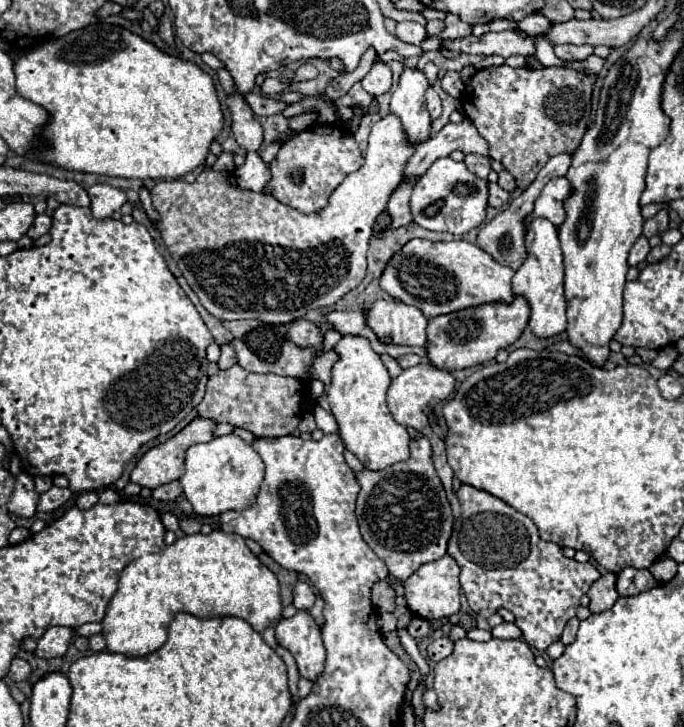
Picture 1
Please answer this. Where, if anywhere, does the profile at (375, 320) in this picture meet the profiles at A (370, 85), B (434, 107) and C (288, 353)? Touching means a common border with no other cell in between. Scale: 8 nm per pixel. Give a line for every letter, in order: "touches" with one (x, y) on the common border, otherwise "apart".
A: apart
B: apart
C: apart

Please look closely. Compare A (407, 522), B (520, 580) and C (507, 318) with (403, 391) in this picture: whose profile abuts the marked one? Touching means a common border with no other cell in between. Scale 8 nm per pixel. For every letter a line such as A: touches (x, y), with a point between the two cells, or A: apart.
A: touches (439, 476)
B: touches (459, 505)
C: touches (436, 367)

